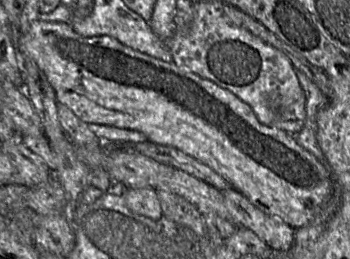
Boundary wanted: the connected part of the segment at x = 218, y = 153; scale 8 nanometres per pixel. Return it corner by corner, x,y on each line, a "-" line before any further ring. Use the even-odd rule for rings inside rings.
47,20
33,21
29,29
22,35
19,29
16,31
17,52
24,57
33,60
39,70
44,74
47,81
54,88
58,104
69,107
74,114
87,124
109,125
121,129
137,130
143,133
148,140
153,143
171,146
192,156
204,163
220,176
227,179
233,188
239,190
250,202
262,210
281,221
287,223
292,228
297,229
310,224
320,213
322,208
329,202
333,194
334,180
330,171
322,162
303,148
290,133
262,124
254,113
253,109
246,102
232,92
218,86
216,83
203,78
187,68
179,67
173,62
165,62
145,53
134,50
117,39
110,36
84,37
78,34
69,23
53,22

